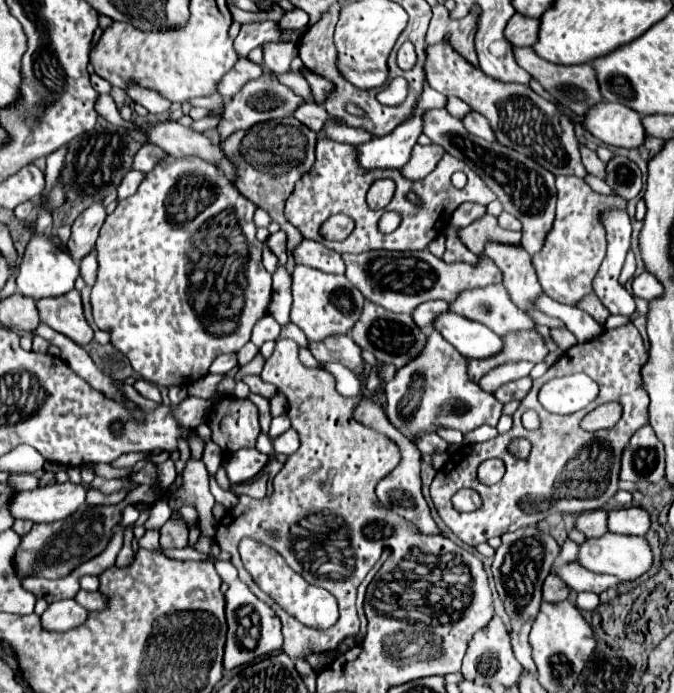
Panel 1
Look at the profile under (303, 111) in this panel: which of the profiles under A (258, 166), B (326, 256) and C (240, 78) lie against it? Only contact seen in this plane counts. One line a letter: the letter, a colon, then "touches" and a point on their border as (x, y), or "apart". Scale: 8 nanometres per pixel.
A: touches (305, 124)
B: apart
C: apart

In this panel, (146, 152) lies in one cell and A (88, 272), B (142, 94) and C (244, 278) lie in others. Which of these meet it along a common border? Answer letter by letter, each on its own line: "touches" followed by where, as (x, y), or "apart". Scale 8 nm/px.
A: apart
B: apart
C: touches (157, 163)

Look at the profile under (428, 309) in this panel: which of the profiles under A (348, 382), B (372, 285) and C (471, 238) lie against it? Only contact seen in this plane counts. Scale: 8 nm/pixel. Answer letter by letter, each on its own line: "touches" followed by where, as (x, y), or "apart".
A: apart
B: touches (430, 300)
C: apart

